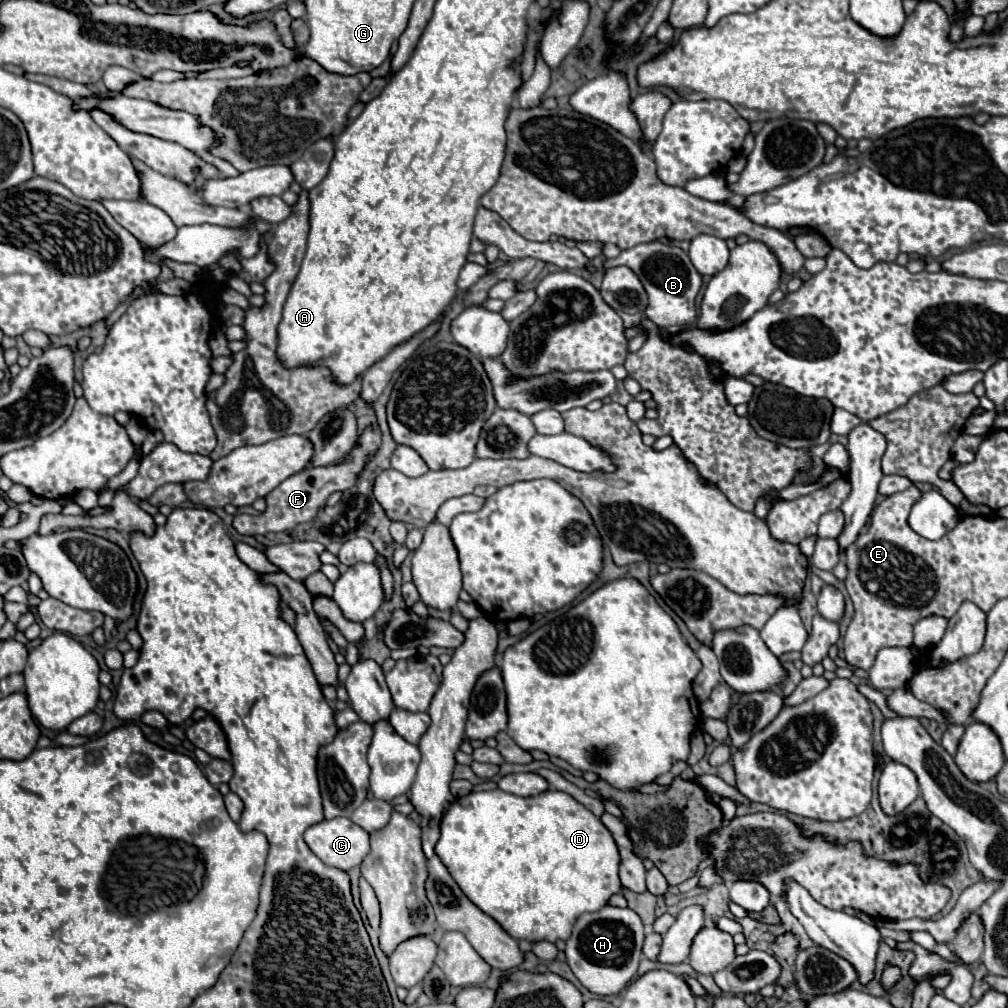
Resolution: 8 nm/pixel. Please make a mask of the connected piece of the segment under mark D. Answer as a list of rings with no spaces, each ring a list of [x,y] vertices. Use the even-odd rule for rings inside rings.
[[[500,788],[494,790],[482,790],[482,792],[470,792],[462,798],[458,798],[448,812],[444,814],[444,818],[440,820],[440,840],[436,842],[434,852],[438,854],[438,858],[444,862],[444,866],[448,868],[448,872],[452,874],[452,878],[456,880],[456,884],[462,888],[462,892],[488,916],[492,916],[496,922],[502,924],[502,928],[516,940],[530,940],[530,942],[538,942],[538,940],[566,940],[568,934],[572,934],[572,926],[574,920],[584,914],[584,912],[596,912],[602,910],[612,894],[622,892],[620,886],[620,878],[618,878],[618,864],[620,864],[620,856],[618,856],[618,848],[616,842],[612,838],[612,834],[608,832],[608,828],[600,822],[600,818],[596,818],[588,808],[584,808],[580,802],[576,802],[570,794],[548,788],[546,792],[538,794],[538,796],[514,796],[508,794]]]

